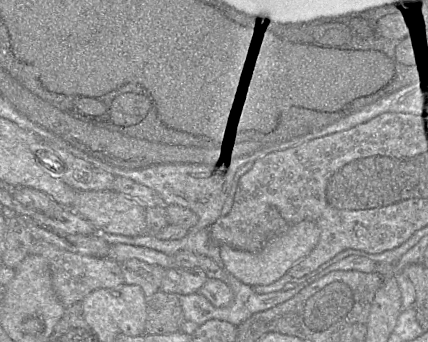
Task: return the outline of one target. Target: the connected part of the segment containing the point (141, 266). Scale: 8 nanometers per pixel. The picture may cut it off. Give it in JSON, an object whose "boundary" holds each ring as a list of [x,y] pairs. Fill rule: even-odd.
{"boundary":[[[129,259],[121,263],[126,284],[135,284],[142,288],[147,298],[160,290],[166,269],[139,259]]]}

